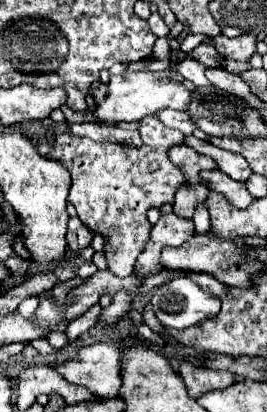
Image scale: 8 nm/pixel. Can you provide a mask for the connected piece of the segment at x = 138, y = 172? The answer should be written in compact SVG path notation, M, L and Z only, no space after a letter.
M146 116L146 120L140 122L140 136L142 146L132 148L60 134L46 154L48 160L58 160L72 174L68 202L74 204L77 216L84 226L88 226L96 234L102 234L102 238L106 240L104 256L108 268L120 278L134 272L138 252L142 252L142 244L150 240L152 224L148 222L146 212L152 206L172 202L176 186L184 182L182 172L166 156L168 148L184 144L184 134L166 128L162 122L158 122L156 116Z

